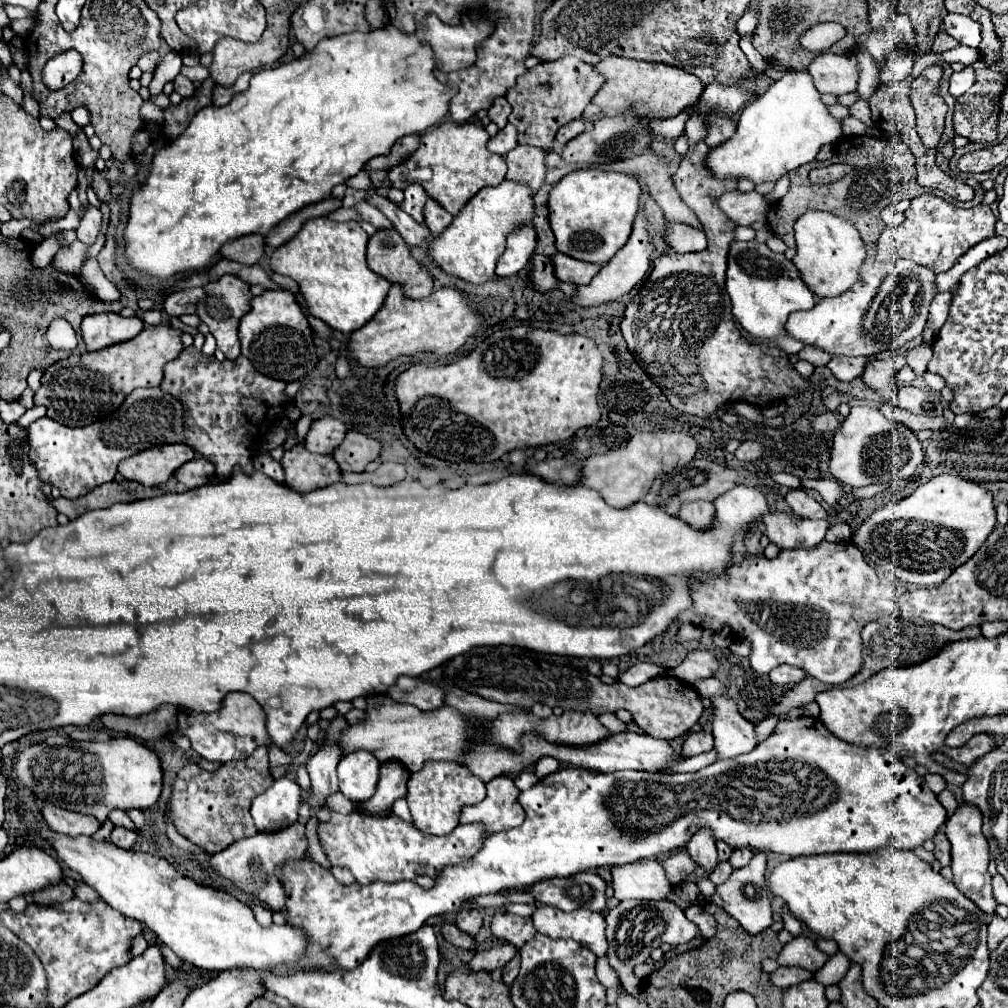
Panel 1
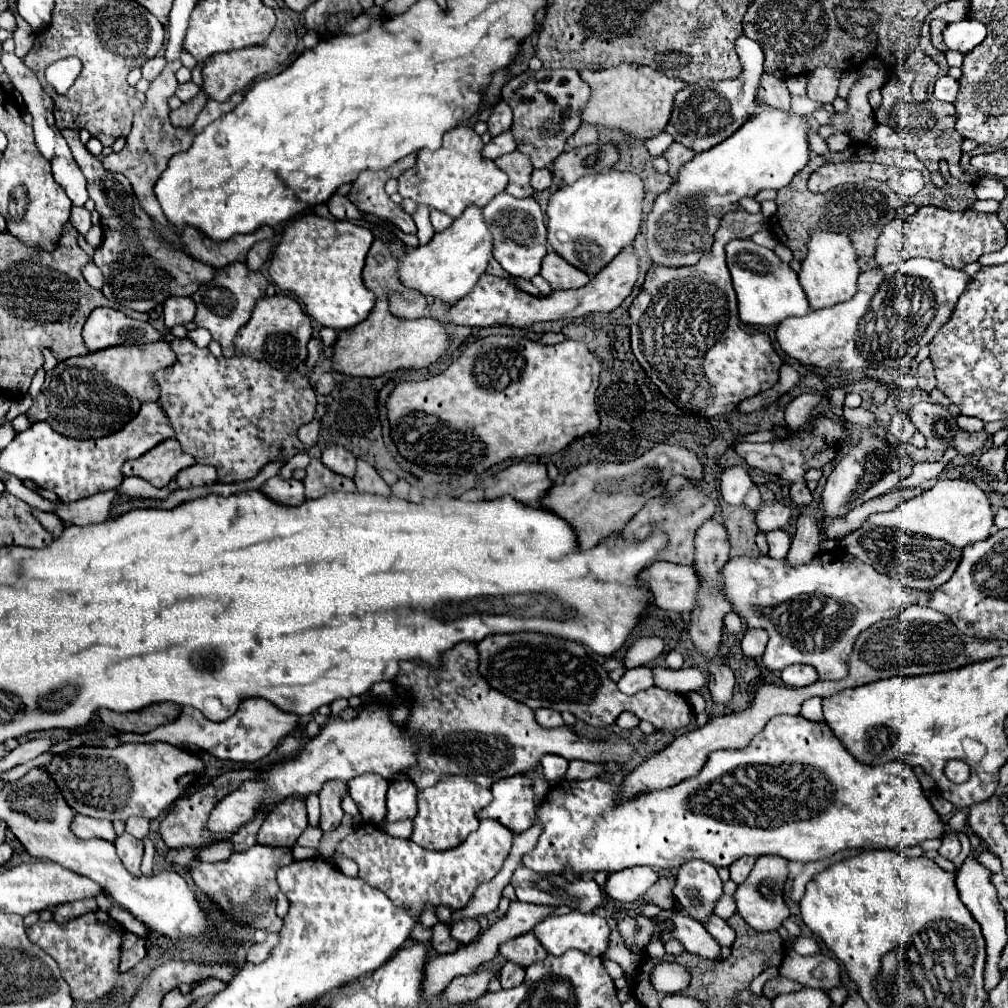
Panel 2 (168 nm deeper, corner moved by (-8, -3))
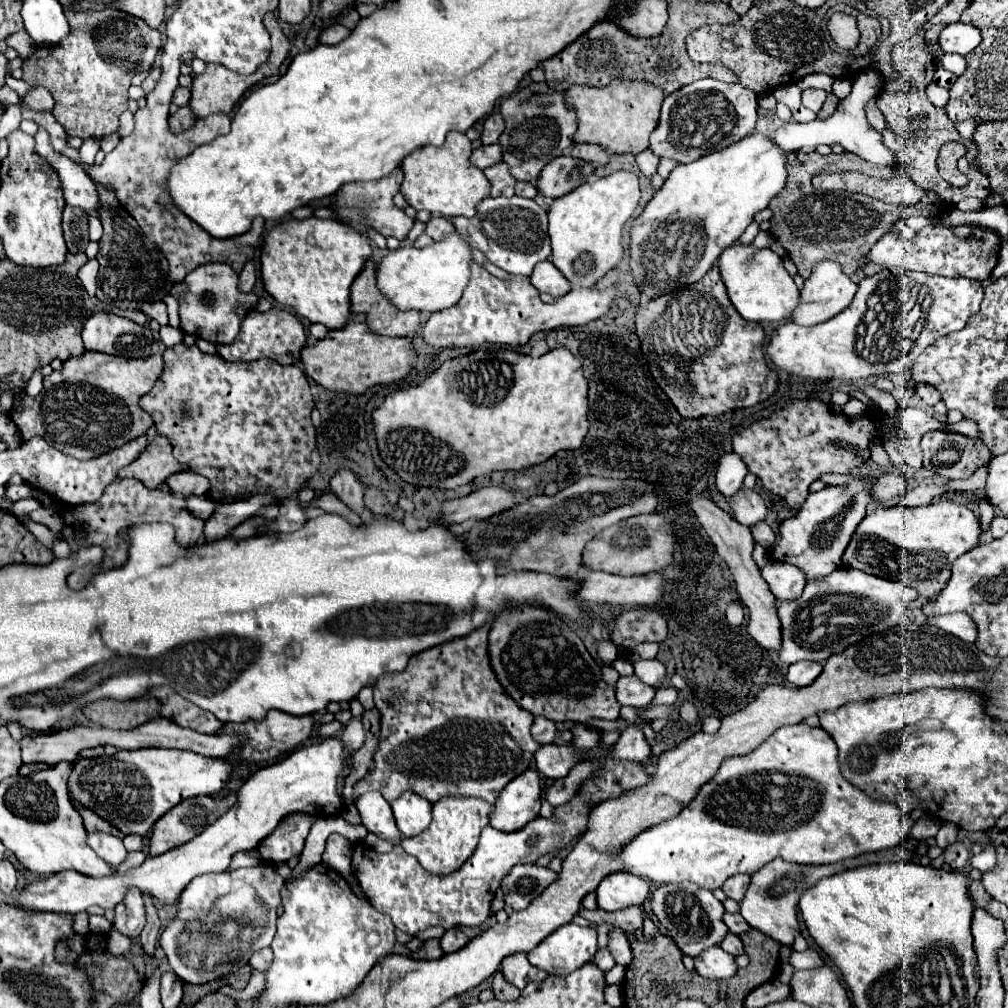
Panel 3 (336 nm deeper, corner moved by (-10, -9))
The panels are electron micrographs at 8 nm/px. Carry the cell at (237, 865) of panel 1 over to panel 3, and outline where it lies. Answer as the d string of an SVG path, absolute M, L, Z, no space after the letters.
M260 861L256 867L242 867L224 873L206 873L192 879L180 895L178 915L160 937L160 947L164 949L174 973L184 983L208 983L244 967L250 955L262 947L268 947L276 935L276 909L280 905L282 885L282 875L276 871L274 863L268 861Z

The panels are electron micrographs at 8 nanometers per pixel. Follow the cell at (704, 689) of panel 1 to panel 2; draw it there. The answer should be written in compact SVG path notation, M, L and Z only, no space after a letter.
M652 667L652 677L654 685L666 691L676 691L676 693L690 693L698 691L704 685L704 675L698 669L666 669L666 667Z

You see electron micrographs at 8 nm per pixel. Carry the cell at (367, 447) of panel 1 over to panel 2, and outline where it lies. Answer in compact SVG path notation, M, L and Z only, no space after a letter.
M358 461L358 471L354 477L354 483L360 493L372 493L372 495L382 495L382 497L392 497L390 487L382 481L382 477L376 473L372 465L366 461Z

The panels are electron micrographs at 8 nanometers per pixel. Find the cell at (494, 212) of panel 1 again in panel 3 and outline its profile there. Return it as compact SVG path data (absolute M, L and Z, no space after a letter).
M458 231L430 247L400 247L390 251L378 265L378 287L402 311L442 311L460 301L460 295L470 279L472 247Z

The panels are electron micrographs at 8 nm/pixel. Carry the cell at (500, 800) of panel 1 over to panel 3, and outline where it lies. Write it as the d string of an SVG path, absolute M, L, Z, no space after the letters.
M528 769L504 791L500 791L496 803L494 803L494 813L490 815L490 825L496 827L498 831L518 831L524 825L528 825L532 819L538 817L540 809L540 777L536 771Z

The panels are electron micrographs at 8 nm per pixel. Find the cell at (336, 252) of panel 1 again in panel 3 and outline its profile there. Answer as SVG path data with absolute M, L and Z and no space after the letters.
M286 219L276 225L262 249L262 281L266 291L282 305L292 307L310 323L322 323L328 329L344 327L350 317L350 285L370 259L368 239L352 231L346 223L334 219Z

